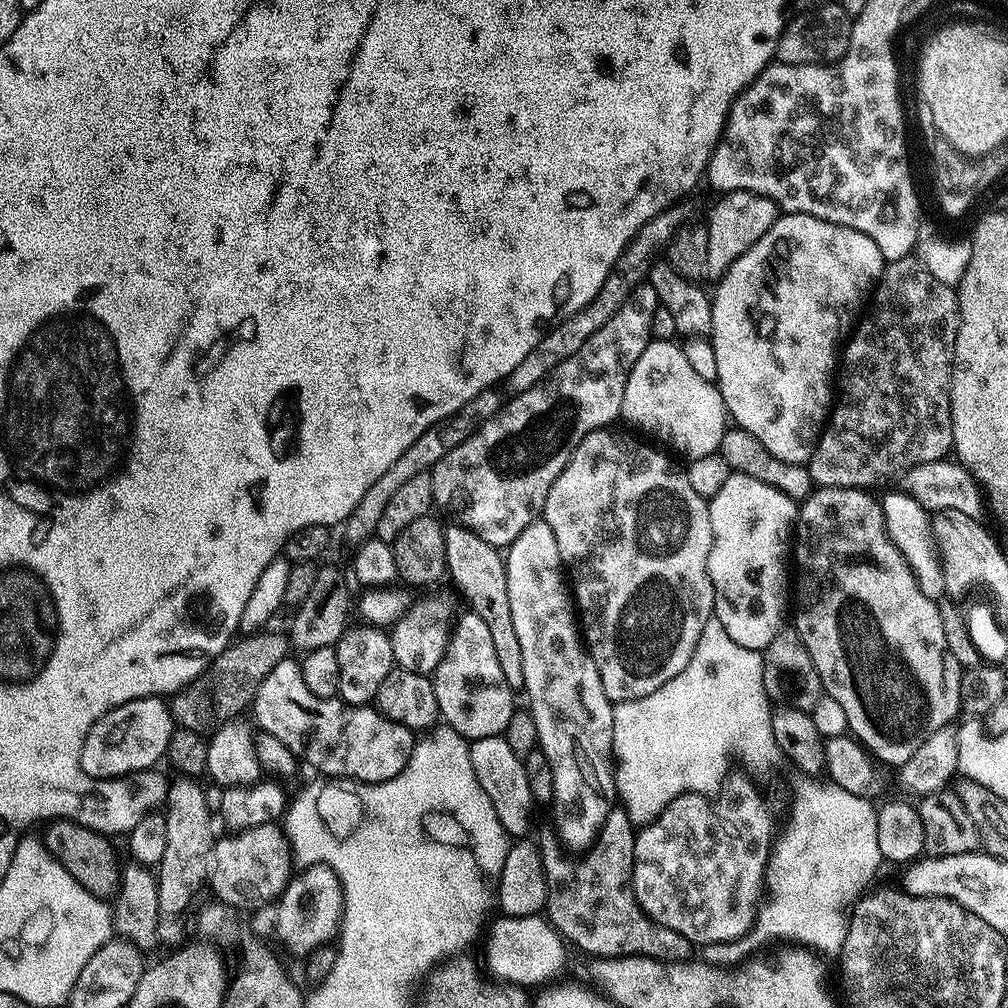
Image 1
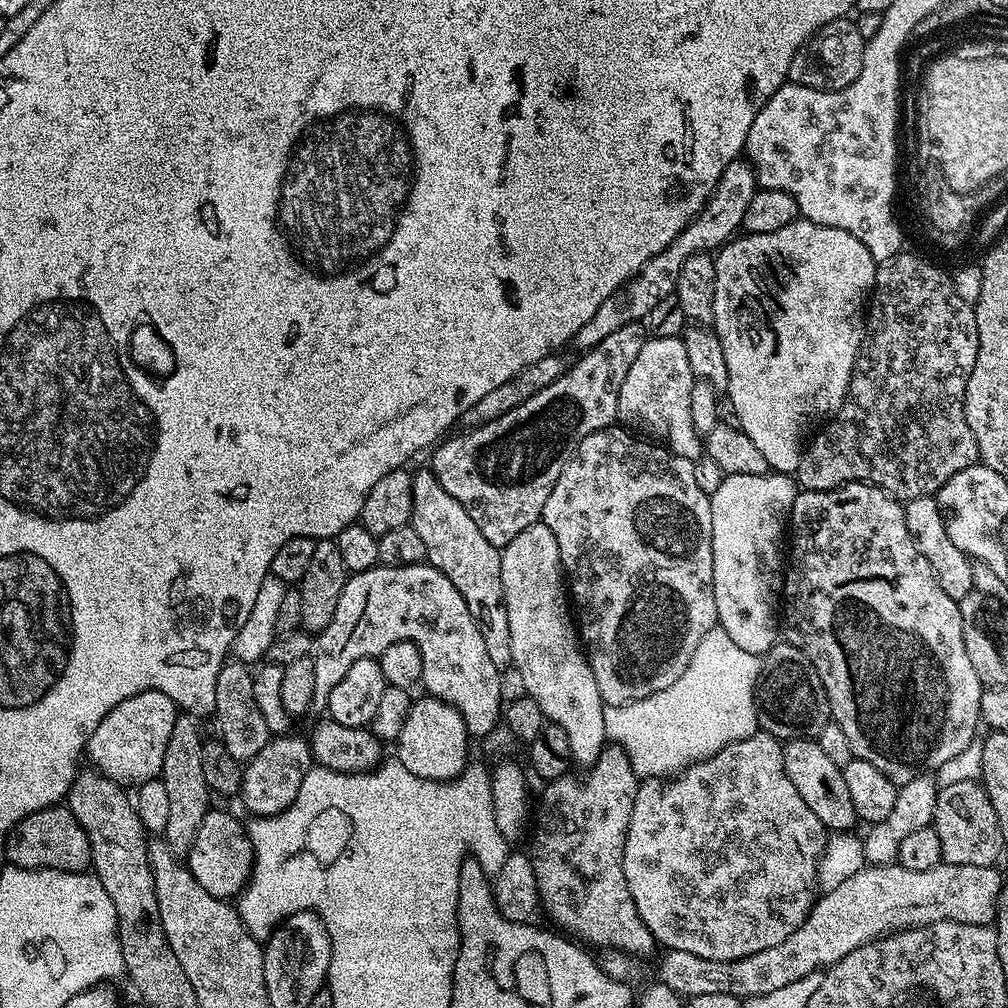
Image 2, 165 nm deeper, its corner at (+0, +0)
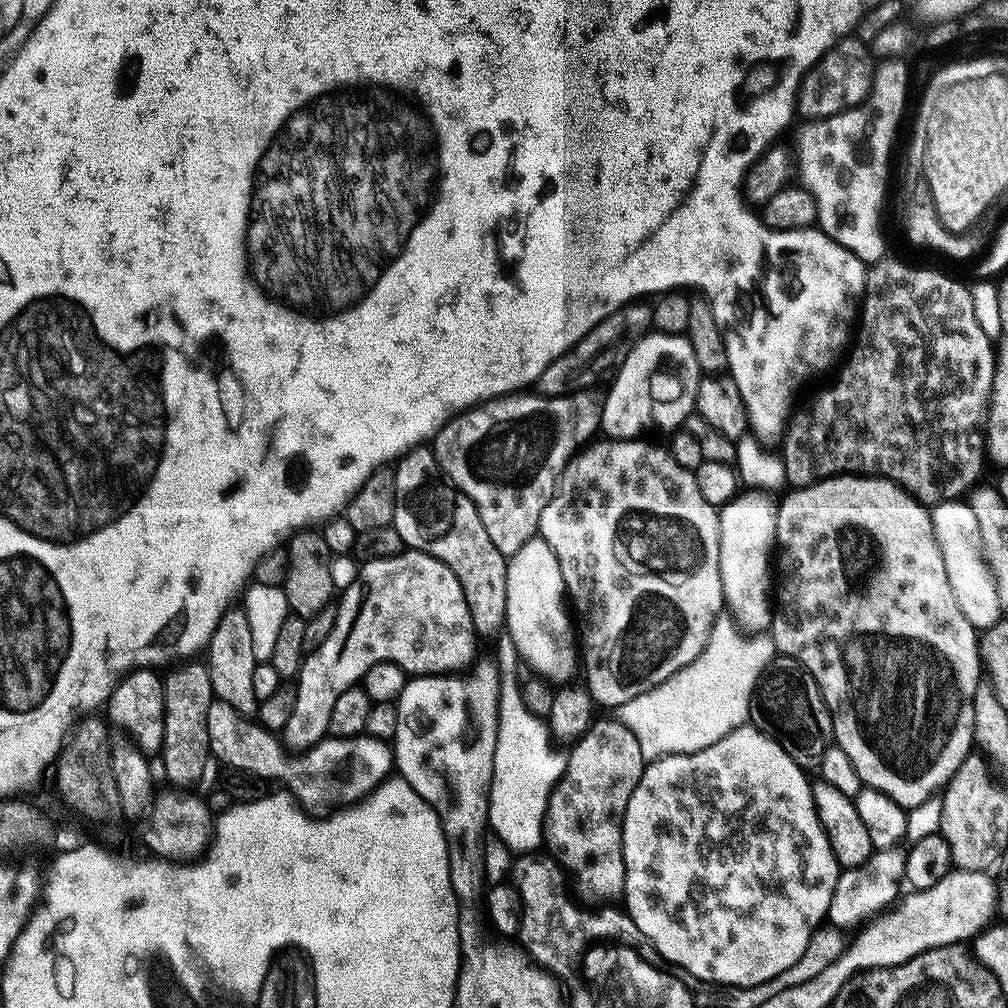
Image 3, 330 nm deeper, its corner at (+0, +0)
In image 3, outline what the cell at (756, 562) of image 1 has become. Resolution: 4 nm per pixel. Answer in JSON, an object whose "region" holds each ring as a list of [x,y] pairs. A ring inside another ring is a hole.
{"region":[[[744,490],[719,509],[720,577],[727,611],[737,628],[748,634],[769,631],[774,611],[770,593],[774,588],[777,501],[760,490]]]}

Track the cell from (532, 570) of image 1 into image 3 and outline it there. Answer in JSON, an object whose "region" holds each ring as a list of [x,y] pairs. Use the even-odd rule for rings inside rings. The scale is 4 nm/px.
{"region":[[[533,538],[522,546],[508,560],[506,574],[506,634],[514,642],[516,653],[525,665],[533,668],[537,677],[543,678],[553,685],[567,685],[572,675],[578,672],[578,636],[574,631],[574,620],[566,607],[566,593],[562,570],[554,550],[545,540]]]}

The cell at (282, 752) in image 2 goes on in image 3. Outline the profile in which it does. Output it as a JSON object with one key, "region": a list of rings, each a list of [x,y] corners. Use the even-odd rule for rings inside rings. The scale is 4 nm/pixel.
{"region":[[[405,550],[390,558],[364,560],[361,565],[356,581],[345,590],[340,600],[340,609],[335,609],[334,630],[326,634],[326,642],[322,642],[322,646],[303,657],[294,684],[294,714],[290,714],[290,722],[286,722],[282,733],[285,749],[293,753],[303,754],[329,735],[334,702],[347,688],[357,687],[370,666],[378,662],[390,662],[397,664],[406,674],[418,677],[456,674],[461,671],[459,668],[473,663],[472,655],[476,652],[478,637],[472,629],[470,610],[466,606],[462,586],[458,578],[454,578],[454,570],[450,570],[450,566],[438,562],[438,558],[430,554],[415,550]]]}

